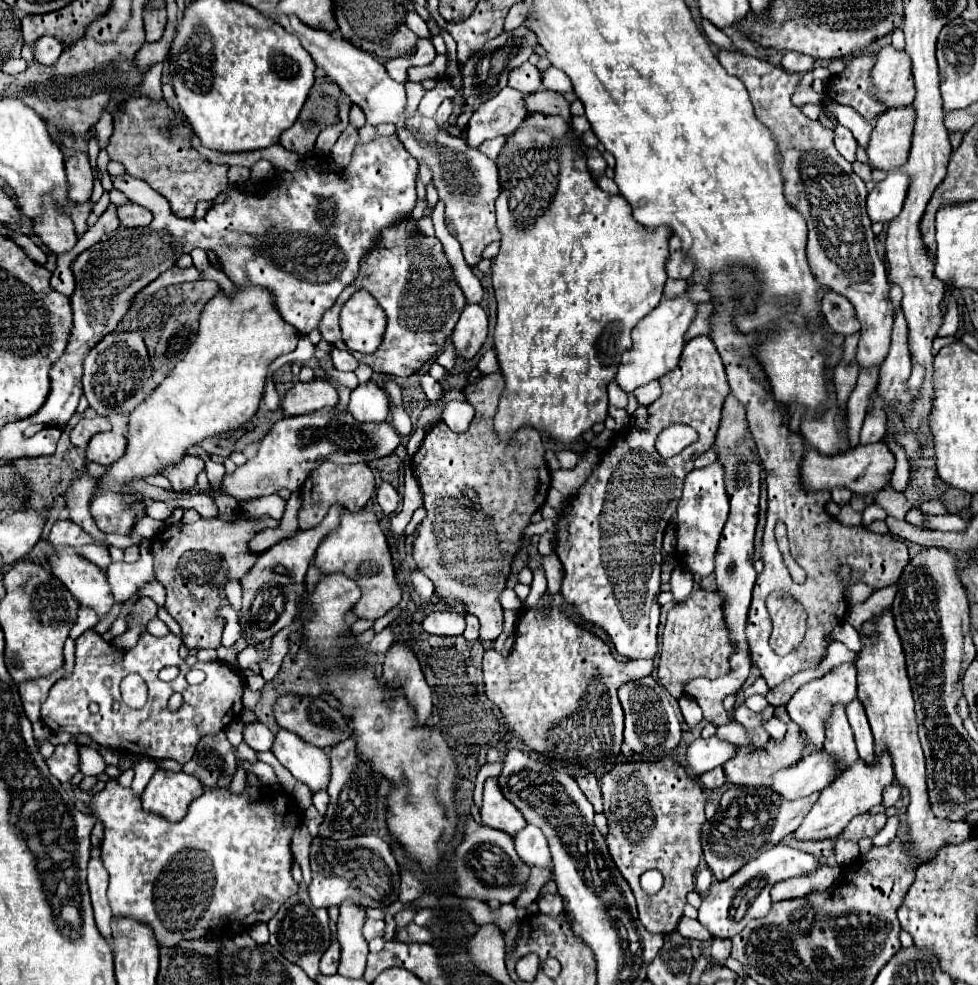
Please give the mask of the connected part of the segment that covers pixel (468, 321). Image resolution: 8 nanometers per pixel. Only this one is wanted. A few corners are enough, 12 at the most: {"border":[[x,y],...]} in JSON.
{"border":[[467,304],[451,342],[471,360],[487,338],[487,314]]}

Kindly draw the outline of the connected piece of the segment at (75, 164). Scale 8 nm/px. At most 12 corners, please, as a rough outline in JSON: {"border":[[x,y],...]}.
{"border":[[87,154],[65,162],[69,200],[85,204],[93,192]]}

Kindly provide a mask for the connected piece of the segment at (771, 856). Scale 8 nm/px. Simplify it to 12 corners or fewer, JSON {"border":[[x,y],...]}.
{"border":[[777,844],[713,882],[699,922],[733,938],[769,912],[769,890],[819,860]]}

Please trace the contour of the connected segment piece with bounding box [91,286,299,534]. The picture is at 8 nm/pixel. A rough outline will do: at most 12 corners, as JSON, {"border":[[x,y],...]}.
{"border":[[261,286],[205,304],[187,356],[131,412],[99,480],[101,532],[145,510],[127,480],[257,412],[299,332]]}

